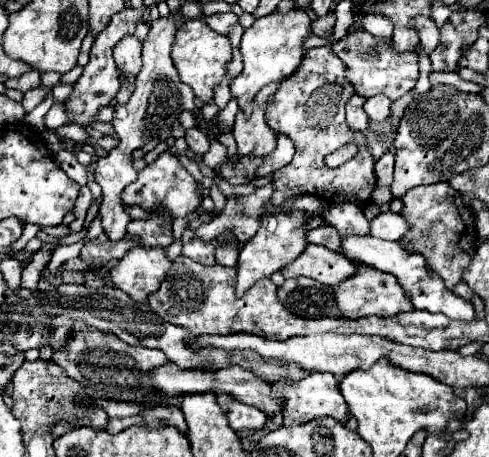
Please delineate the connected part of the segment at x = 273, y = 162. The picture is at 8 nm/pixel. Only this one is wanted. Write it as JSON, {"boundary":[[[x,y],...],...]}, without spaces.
{"boundary":[[[279,134],[277,136],[277,148],[265,156],[263,164],[257,170],[257,176],[269,176],[269,174],[277,172],[279,168],[283,168],[293,158],[293,154],[295,154],[293,142],[285,134]]]}

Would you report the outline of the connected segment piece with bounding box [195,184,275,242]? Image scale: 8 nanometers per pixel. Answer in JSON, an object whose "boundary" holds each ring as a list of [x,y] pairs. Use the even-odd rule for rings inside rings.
{"boundary":[[[267,184],[263,188],[259,188],[255,194],[249,196],[231,196],[227,200],[227,208],[215,216],[211,222],[199,226],[195,230],[195,234],[201,240],[211,240],[217,234],[221,234],[223,230],[235,230],[239,242],[247,242],[251,236],[255,236],[255,232],[261,226],[261,214],[259,210],[271,200],[271,194],[275,192],[273,184]]]}

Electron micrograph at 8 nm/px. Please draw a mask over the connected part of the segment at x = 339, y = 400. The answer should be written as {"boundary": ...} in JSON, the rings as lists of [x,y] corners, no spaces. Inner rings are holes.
{"boundary":[[[319,372],[319,374],[309,374],[301,380],[277,380],[277,382],[271,382],[271,392],[281,394],[281,398],[283,398],[281,412],[285,416],[285,426],[303,424],[317,416],[333,416],[339,422],[347,422],[347,418],[349,418],[347,402],[343,400],[343,396],[339,392],[339,380],[333,374]]]}

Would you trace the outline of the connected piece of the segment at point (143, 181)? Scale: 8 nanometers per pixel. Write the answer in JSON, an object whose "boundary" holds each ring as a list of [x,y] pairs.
{"boundary":[[[169,152],[159,154],[155,162],[147,164],[143,170],[139,170],[137,180],[131,182],[129,186],[125,186],[121,198],[127,206],[141,206],[145,210],[159,210],[161,208],[167,214],[171,214],[173,218],[185,218],[187,214],[195,212],[197,206],[201,204],[201,194],[197,190],[197,180]]]}

